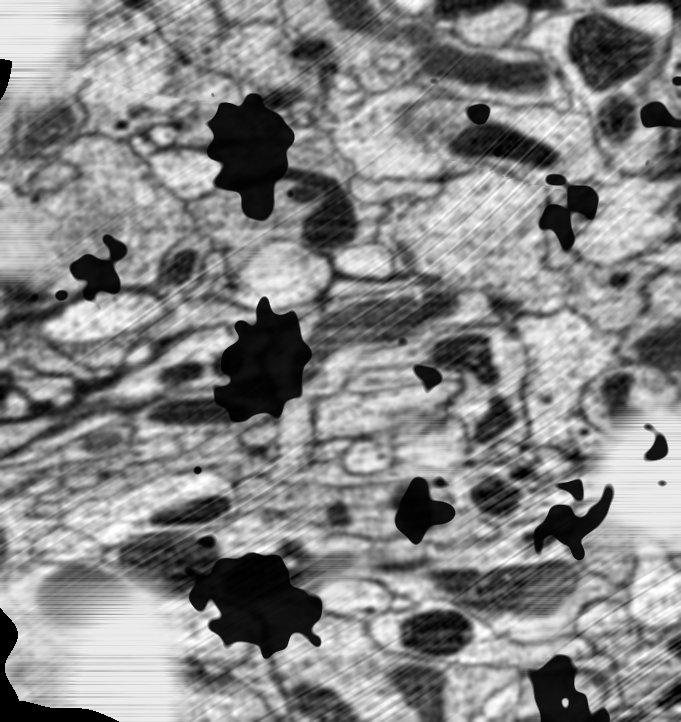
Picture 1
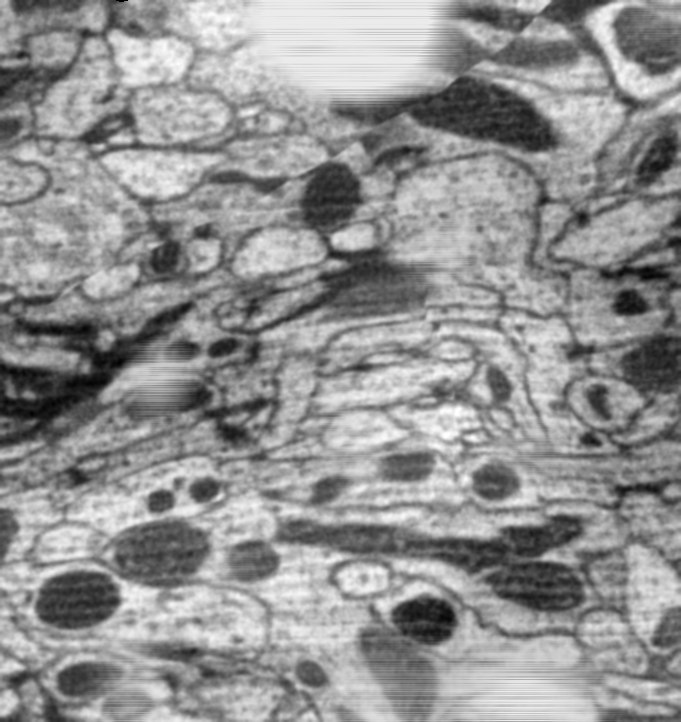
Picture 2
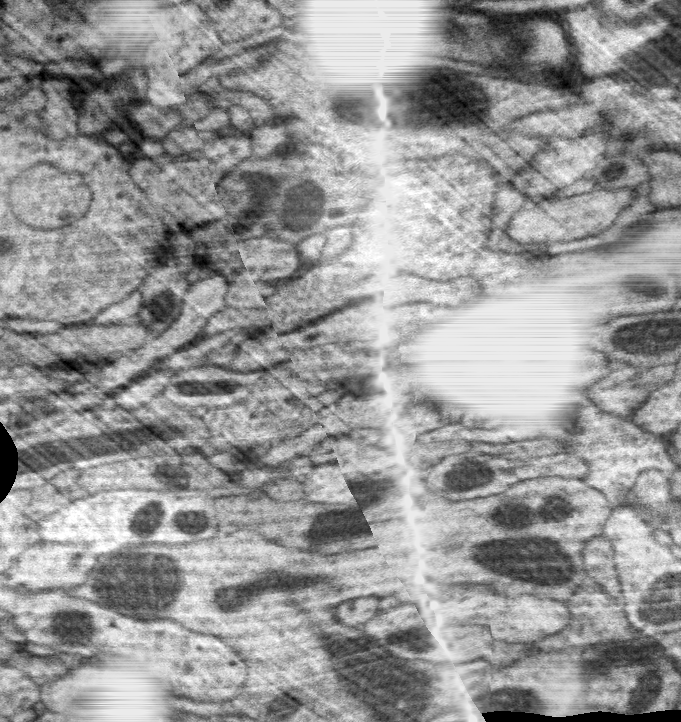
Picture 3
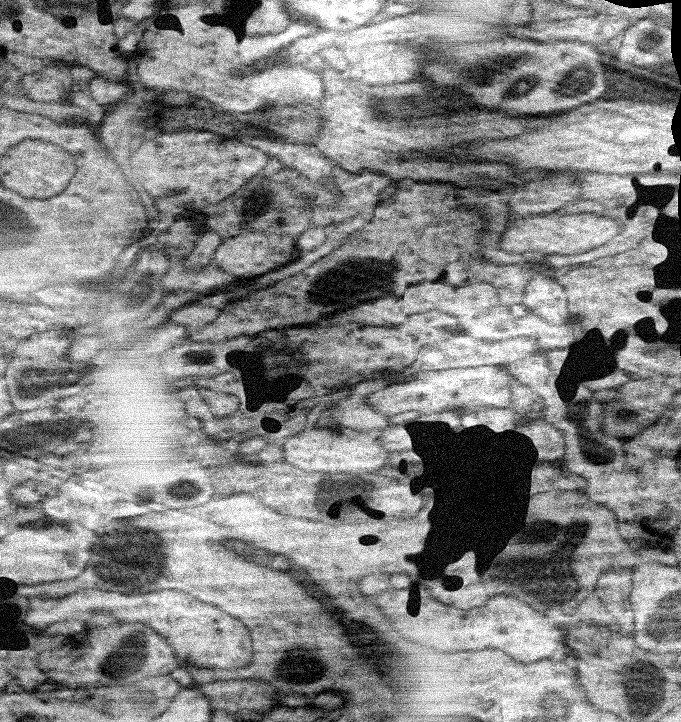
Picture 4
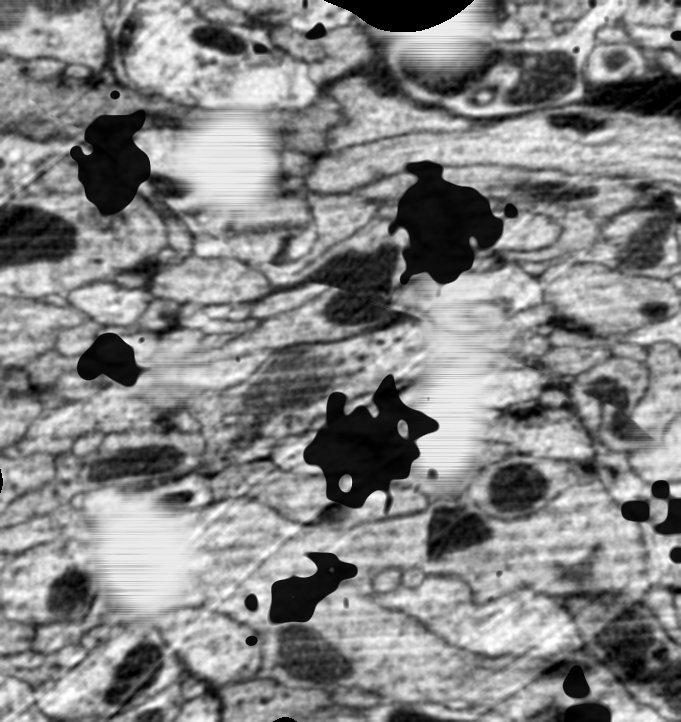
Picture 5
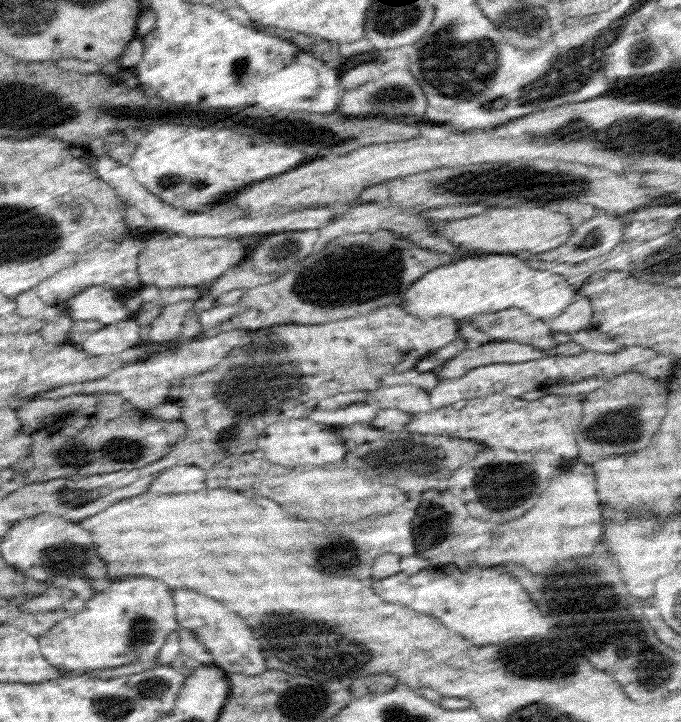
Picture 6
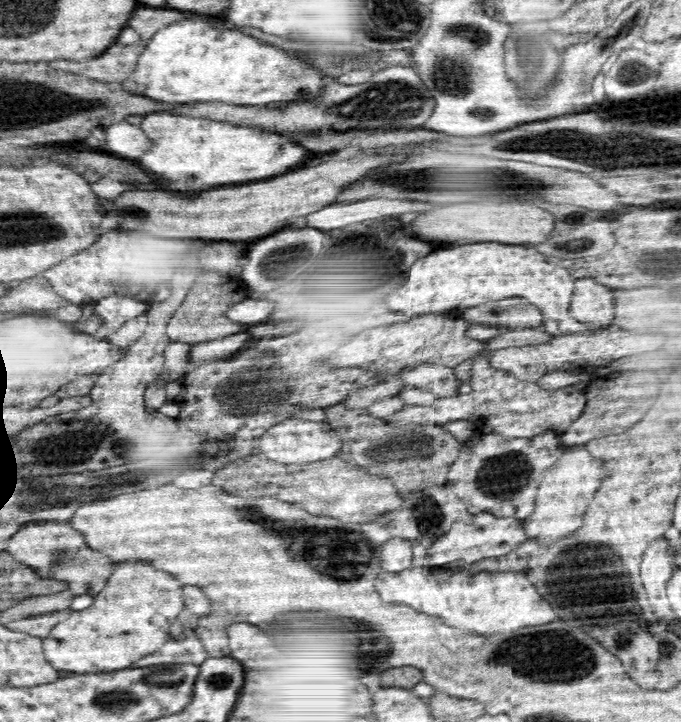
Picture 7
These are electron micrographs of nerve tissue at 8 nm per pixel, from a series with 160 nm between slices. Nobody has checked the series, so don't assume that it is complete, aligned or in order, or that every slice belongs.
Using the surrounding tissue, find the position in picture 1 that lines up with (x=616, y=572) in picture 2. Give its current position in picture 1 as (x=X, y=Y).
(x=621, y=562)

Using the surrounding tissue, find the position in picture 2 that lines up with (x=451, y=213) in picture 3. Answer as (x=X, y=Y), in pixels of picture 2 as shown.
(x=482, y=219)

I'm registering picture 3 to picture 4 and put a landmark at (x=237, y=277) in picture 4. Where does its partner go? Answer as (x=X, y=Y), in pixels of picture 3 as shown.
(x=249, y=306)

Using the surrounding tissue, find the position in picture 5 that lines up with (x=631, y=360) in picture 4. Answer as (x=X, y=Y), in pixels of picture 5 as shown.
(x=602, y=347)

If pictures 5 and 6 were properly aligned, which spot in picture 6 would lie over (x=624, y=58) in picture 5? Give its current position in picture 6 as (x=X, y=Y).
(x=653, y=47)

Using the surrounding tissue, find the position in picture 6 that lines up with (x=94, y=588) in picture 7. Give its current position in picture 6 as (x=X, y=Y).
(x=94, y=585)

